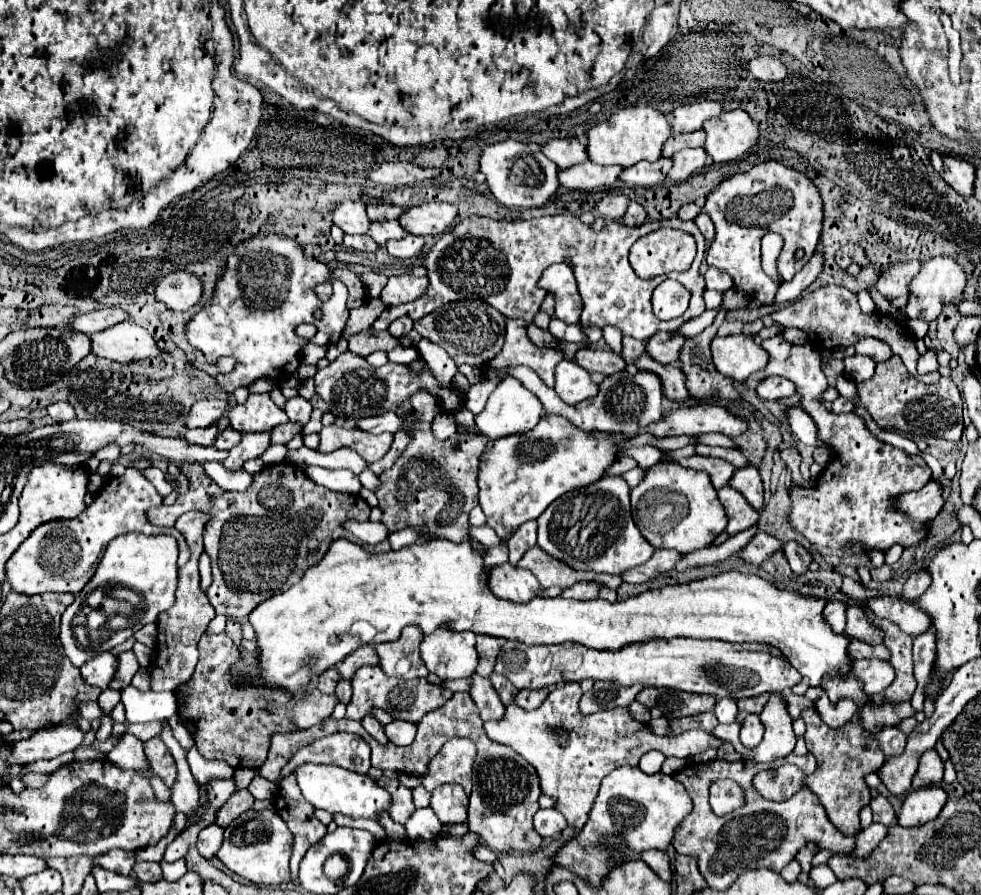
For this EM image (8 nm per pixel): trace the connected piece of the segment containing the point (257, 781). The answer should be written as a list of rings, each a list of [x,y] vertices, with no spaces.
[[[256,775],[252,779],[252,783],[248,785],[248,791],[256,799],[274,799],[278,795],[278,785],[272,783],[272,781],[268,781],[268,779],[264,779],[264,777],[260,777],[260,775]]]

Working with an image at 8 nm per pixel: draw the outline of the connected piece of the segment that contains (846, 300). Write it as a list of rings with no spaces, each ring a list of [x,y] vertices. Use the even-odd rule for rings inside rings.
[[[826,285],[820,287],[788,305],[784,305],[780,311],[772,313],[772,319],[784,327],[796,327],[800,331],[804,331],[808,335],[808,341],[816,347],[816,349],[836,349],[836,347],[848,347],[848,345],[856,345],[860,339],[864,337],[874,337],[880,339],[884,343],[888,343],[894,351],[894,355],[898,355],[902,359],[902,363],[906,365],[906,369],[922,383],[936,383],[940,379],[940,373],[926,373],[920,375],[916,371],[916,363],[918,363],[918,351],[914,347],[914,337],[910,333],[910,329],[902,323],[898,323],[896,319],[884,315],[884,313],[862,313],[858,307],[858,299],[852,291],[848,291],[846,287],[840,285]]]

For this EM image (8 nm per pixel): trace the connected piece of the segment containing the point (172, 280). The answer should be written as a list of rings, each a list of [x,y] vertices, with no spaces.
[[[176,271],[156,285],[154,295],[172,311],[188,311],[202,297],[202,283],[188,271]]]

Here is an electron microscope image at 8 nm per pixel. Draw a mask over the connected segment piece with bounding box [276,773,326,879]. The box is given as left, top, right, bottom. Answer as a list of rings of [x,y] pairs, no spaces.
[[[294,773],[280,783],[280,795],[276,797],[276,811],[288,825],[290,833],[294,835],[292,845],[292,859],[290,859],[290,873],[292,879],[298,879],[298,865],[310,845],[318,843],[326,835],[326,825],[322,825],[314,813],[312,805],[306,803],[302,797],[298,783],[294,779]]]

